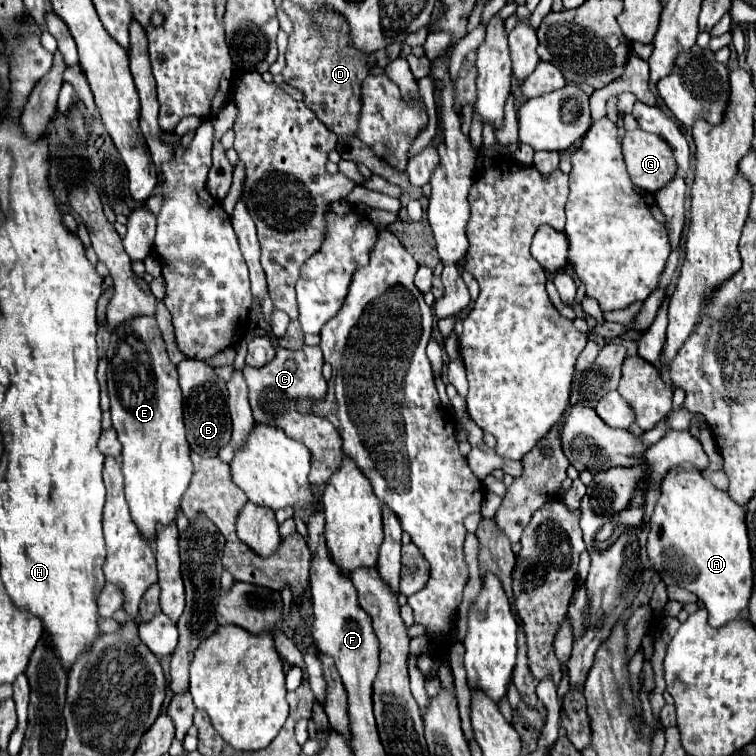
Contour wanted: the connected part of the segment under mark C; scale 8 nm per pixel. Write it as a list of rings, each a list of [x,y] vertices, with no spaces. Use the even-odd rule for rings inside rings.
[[[303,346],[299,350],[287,350],[277,348],[275,358],[261,368],[245,366],[243,376],[249,386],[249,402],[253,408],[253,418],[257,422],[265,424],[277,424],[285,430],[285,434],[301,444],[307,446],[311,452],[311,472],[309,472],[309,484],[321,486],[331,480],[331,474],[339,470],[343,454],[341,454],[341,436],[337,434],[335,426],[317,416],[303,416],[295,408],[297,398],[311,398],[321,400],[327,392],[327,382],[321,374],[323,366],[323,354],[319,346]]]

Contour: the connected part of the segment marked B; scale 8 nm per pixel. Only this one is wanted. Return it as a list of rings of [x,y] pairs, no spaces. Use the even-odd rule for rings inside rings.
[[[181,360],[177,364],[179,386],[183,390],[183,414],[187,426],[187,442],[193,452],[203,456],[217,456],[217,452],[231,440],[231,418],[227,410],[227,386],[215,370],[199,360]]]

